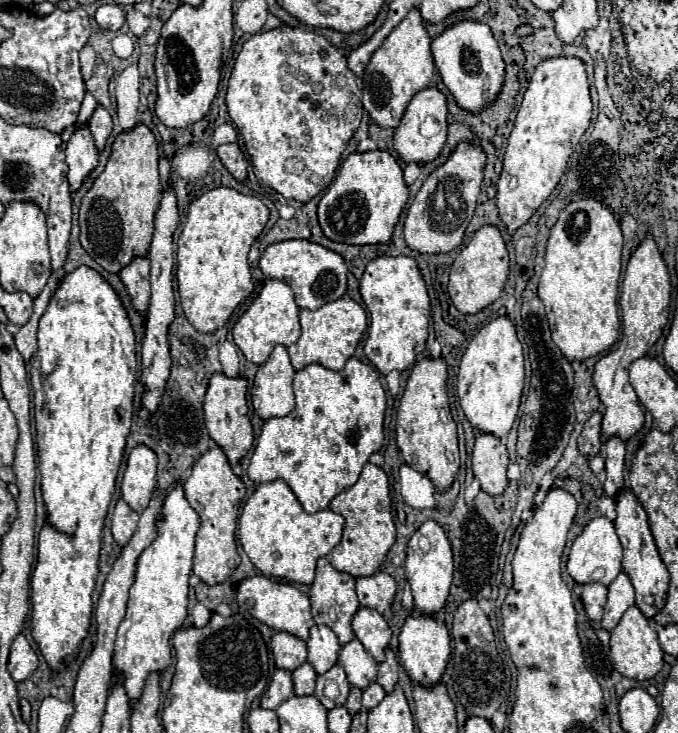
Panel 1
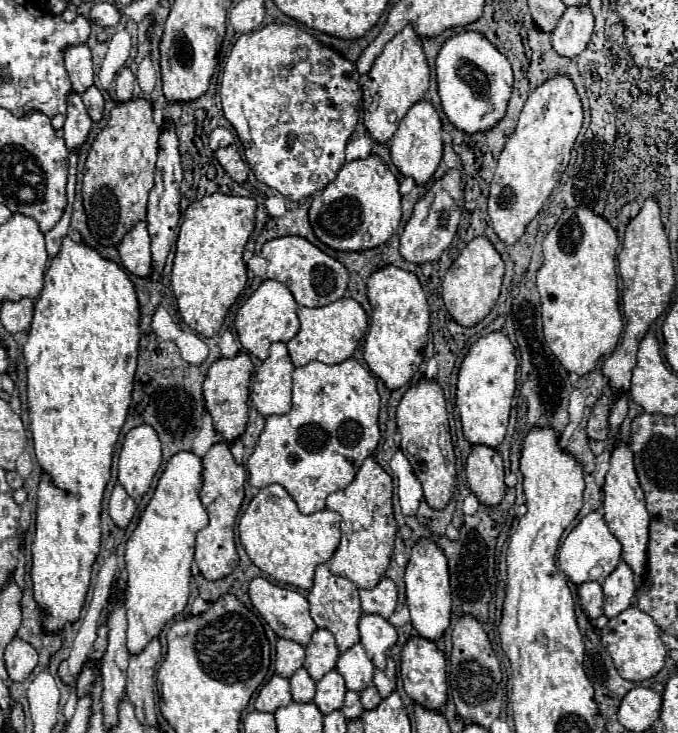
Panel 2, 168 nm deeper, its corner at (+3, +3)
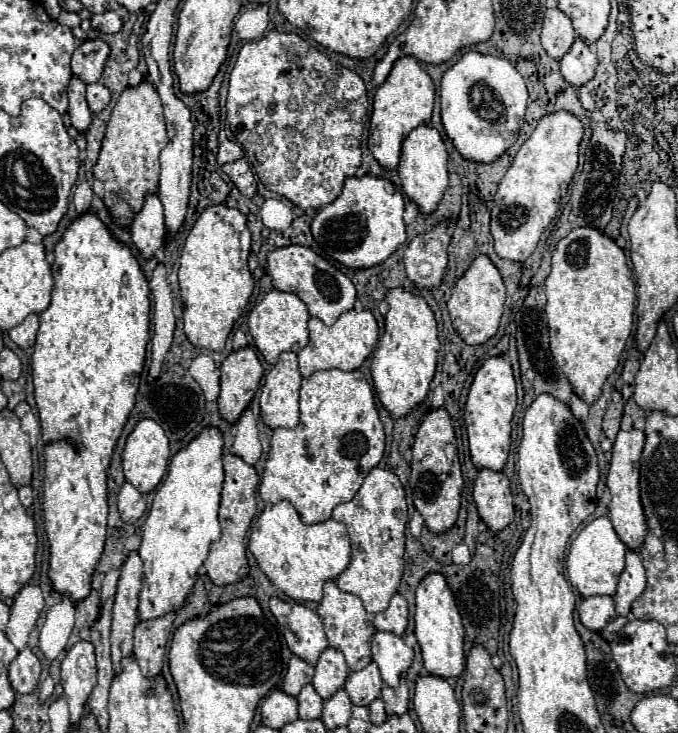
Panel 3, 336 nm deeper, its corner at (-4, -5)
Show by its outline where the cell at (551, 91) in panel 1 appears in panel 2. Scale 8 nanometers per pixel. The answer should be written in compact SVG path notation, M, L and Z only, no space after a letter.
M565 73L549 77L549 81L529 93L517 127L499 155L489 193L489 217L495 233L505 245L513 245L523 235L527 223L539 213L551 191L557 187L561 173L567 169L581 123L581 97L577 97L573 79L565 77Z

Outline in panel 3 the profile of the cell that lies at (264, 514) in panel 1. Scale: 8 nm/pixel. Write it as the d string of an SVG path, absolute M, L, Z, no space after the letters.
M288 501L268 505L260 513L260 517L254 521L254 525L250 529L248 549L256 557L258 566L266 573L266 577L294 601L320 601L324 583L330 579L336 579L350 563L350 537L348 537L346 525L338 523L334 519L328 519L324 523L304 525L300 521L300 515Z

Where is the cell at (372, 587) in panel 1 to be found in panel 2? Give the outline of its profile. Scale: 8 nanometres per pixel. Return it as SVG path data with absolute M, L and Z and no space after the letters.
M383 577L373 589L359 589L363 613L375 613L385 619L395 611L397 587L389 577Z

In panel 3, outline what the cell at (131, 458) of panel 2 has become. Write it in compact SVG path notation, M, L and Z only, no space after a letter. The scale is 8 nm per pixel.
M142 419L134 431L126 439L126 447L122 453L122 469L126 481L132 483L140 493L152 491L164 477L170 459L170 442L164 429L154 419Z

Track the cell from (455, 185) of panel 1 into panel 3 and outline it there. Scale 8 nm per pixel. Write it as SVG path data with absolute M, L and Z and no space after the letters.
M442 221L440 225L436 225L436 229L416 235L406 245L404 249L406 275L418 289L434 289L440 285L448 265L448 243L450 243L448 229L452 225L454 223L450 221Z

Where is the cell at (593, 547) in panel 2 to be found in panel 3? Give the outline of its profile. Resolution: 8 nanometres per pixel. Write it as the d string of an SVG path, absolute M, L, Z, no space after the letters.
M606 515L590 521L578 533L578 537L572 541L572 547L568 553L566 571L568 571L568 579L570 579L572 587L582 597L614 595L618 577L624 571L624 549L626 549L626 545L620 541L620 537L616 535L616 531Z

